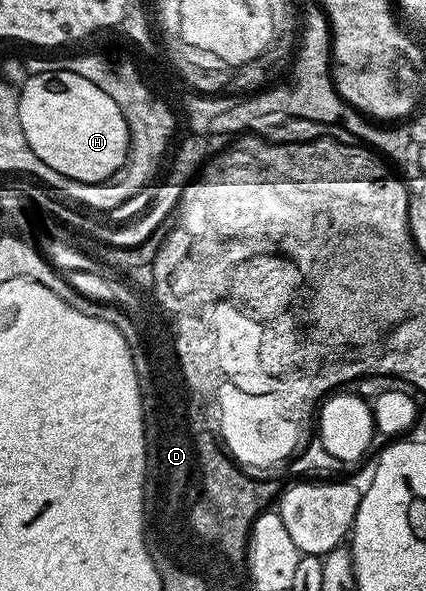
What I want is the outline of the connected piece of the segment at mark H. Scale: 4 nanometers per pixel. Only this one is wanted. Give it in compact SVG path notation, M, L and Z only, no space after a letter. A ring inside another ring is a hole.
M47 70L22 81L19 89L21 129L41 162L85 183L101 183L129 159L132 134L113 97L90 76Z

